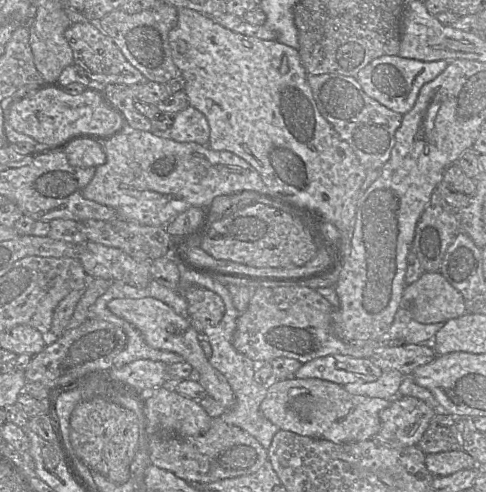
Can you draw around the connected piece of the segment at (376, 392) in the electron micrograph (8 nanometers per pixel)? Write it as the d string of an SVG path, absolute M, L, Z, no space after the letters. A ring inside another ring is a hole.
M397 370L382 371L374 382L356 382L344 385L344 389L353 395L393 400L399 396L398 391L404 376Z

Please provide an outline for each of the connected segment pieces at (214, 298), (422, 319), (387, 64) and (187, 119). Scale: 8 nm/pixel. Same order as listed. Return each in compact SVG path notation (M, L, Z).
M197 285L182 290L182 295L187 302L186 315L199 334L203 334L206 327L220 323L225 306L219 295Z
M424 272L414 283L406 285L403 294L403 308L407 308L414 320L421 324L445 323L466 314L465 299L440 272Z
M399 55L382 56L365 66L355 77L363 91L385 107L402 115L415 105L421 88L439 76L450 61L423 62Z
M192 106L174 115L171 128L161 133L180 143L196 143L207 146L210 140L210 127L206 117Z

